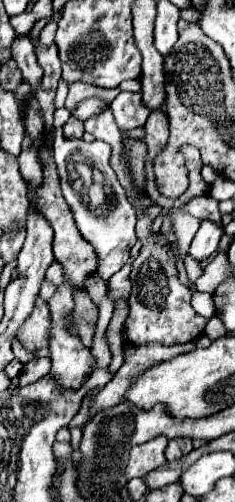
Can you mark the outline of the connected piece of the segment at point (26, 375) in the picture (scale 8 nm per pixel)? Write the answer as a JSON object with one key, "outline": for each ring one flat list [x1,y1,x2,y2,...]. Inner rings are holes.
{"outline":[[33,358,31,362,27,362,21,370,21,386,27,386,27,384,33,384,35,380,47,376,51,370,51,362,49,358]]}

